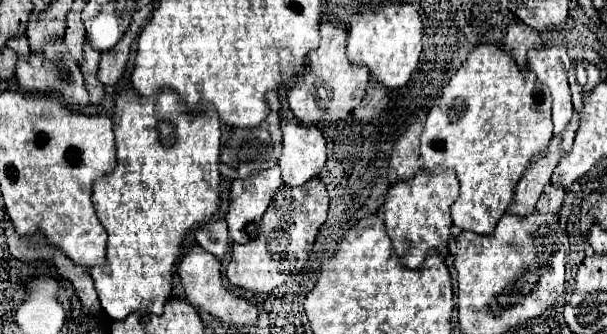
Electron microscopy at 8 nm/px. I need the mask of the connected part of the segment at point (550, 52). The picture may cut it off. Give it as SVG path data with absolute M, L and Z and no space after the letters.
M563 45L539 47L529 51L529 69L537 75L541 83L545 83L551 89L555 135L563 133L563 129L567 127L573 115L571 93L567 83L569 65L571 65L571 59L567 57Z

